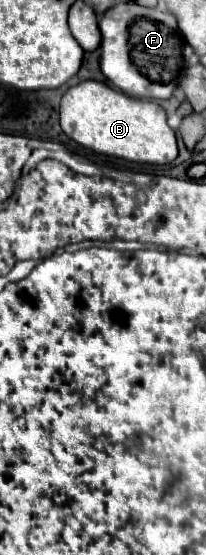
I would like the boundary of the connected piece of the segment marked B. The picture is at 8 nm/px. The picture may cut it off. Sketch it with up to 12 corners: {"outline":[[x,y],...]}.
{"outline":[[82,81],[60,127],[108,157],[166,165],[176,135],[156,101]]}

